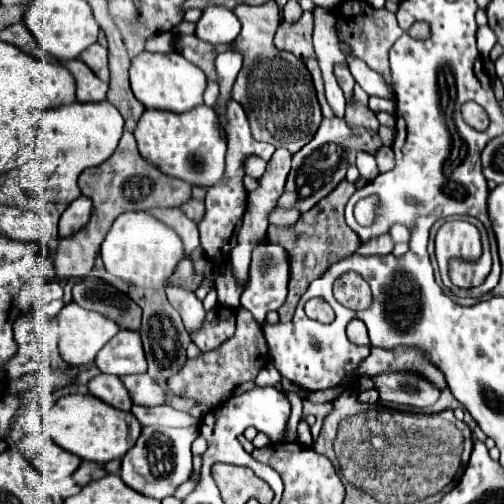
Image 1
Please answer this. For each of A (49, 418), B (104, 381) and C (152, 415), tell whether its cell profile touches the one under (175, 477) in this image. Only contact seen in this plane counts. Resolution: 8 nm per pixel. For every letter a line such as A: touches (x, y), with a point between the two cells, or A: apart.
A: touches (134, 443)
B: apart
C: touches (169, 426)

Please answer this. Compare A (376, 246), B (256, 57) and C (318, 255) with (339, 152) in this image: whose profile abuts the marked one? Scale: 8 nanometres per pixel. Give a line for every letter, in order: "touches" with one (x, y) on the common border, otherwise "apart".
A: apart
B: touches (310, 139)
C: touches (324, 197)

